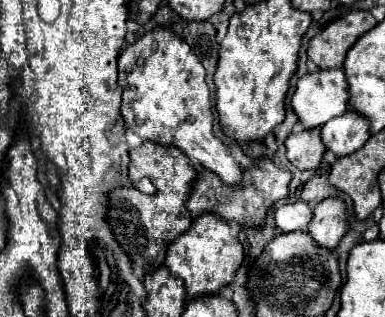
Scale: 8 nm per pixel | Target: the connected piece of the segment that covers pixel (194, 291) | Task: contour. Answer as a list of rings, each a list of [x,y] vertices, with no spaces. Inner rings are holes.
[[[211,213],[197,217],[193,225],[169,245],[165,257],[165,267],[173,277],[183,279],[189,297],[217,295],[233,281],[241,263],[243,245],[231,235],[231,227],[225,221],[219,221],[219,217],[211,217]]]

